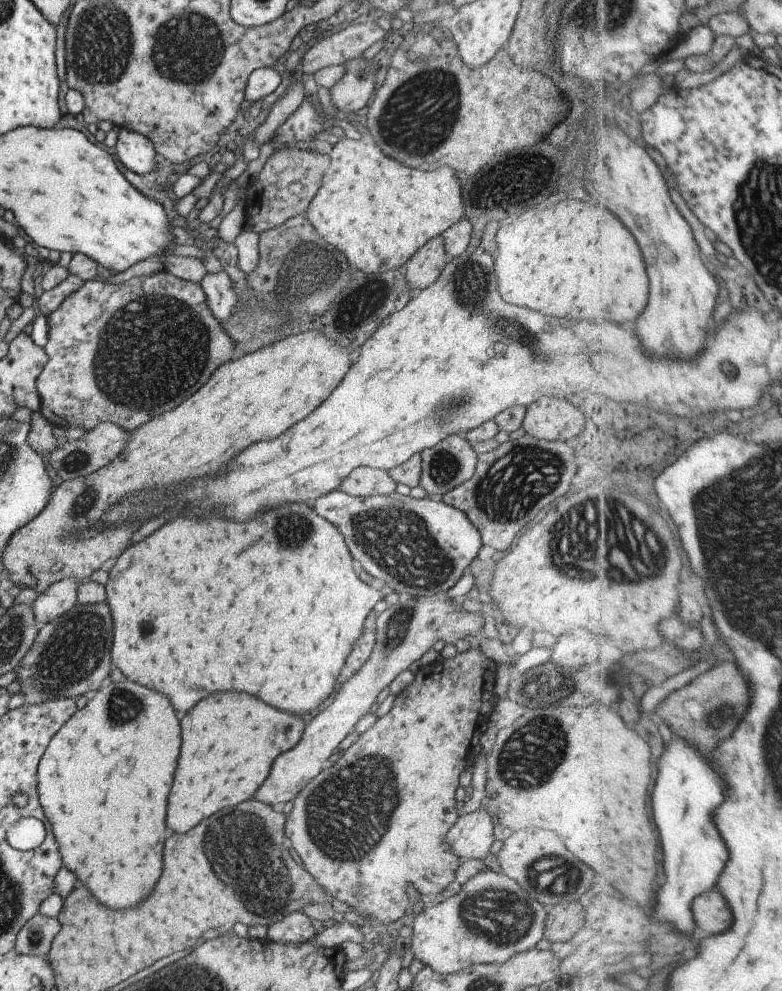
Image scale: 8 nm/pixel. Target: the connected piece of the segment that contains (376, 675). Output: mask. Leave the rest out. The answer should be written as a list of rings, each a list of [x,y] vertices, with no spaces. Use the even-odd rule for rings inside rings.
[[[418,596],[406,602],[391,604],[375,620],[375,642],[370,655],[351,677],[339,683],[337,692],[332,693],[329,704],[305,725],[298,743],[285,754],[280,754],[270,766],[265,782],[259,786],[255,798],[265,804],[283,804],[293,800],[297,793],[325,768],[327,758],[336,753],[336,746],[352,732],[361,717],[367,715],[369,708],[380,701],[389,683],[399,672],[403,672],[415,658],[433,648],[437,640],[455,646],[468,642],[471,637],[479,637],[483,619],[478,613],[467,613],[443,596],[433,600]]]

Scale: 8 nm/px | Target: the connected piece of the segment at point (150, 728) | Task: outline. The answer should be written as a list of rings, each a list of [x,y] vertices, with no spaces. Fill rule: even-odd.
[[[119,680],[119,682],[109,682],[105,686],[101,686],[87,702],[81,710],[74,712],[63,726],[51,737],[51,740],[44,748],[36,766],[36,789],[39,804],[42,806],[47,825],[52,830],[59,854],[61,855],[62,865],[66,866],[78,878],[77,885],[87,886],[89,892],[105,906],[109,908],[129,908],[135,906],[143,898],[149,894],[149,890],[153,888],[153,884],[157,882],[159,874],[161,874],[161,848],[163,848],[163,840],[165,840],[165,798],[171,786],[171,778],[175,772],[175,764],[177,764],[177,756],[179,756],[179,724],[175,718],[175,712],[171,708],[171,704],[167,702],[165,696],[161,696],[155,690],[143,688],[139,684],[133,684],[131,680]]]

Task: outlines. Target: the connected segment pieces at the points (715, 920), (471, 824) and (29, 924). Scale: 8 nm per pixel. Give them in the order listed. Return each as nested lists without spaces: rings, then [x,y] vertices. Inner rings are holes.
[[[717,888],[701,894],[701,898],[697,898],[697,906],[693,906],[693,912],[701,930],[709,934],[725,932],[731,926],[731,912]]]
[[[481,808],[462,818],[457,818],[446,834],[446,841],[452,853],[460,860],[483,859],[490,852],[491,844],[493,844],[492,825],[493,822],[490,816]]]
[[[35,913],[16,934],[14,952],[47,959],[51,940],[59,927],[56,919]]]

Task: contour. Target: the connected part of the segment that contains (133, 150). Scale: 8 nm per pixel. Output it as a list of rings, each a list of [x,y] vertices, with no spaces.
[[[121,129],[117,135],[115,154],[119,162],[135,174],[144,175],[154,172],[155,149],[152,142],[135,131]]]

